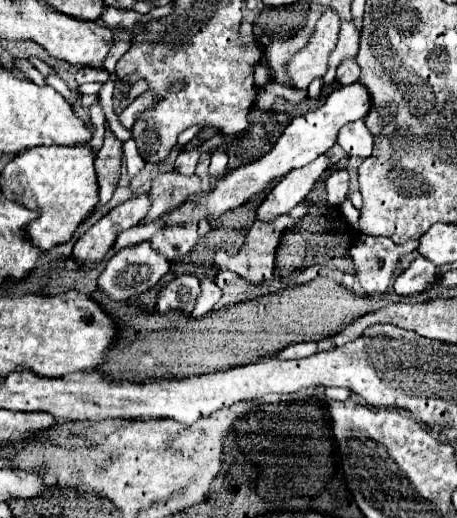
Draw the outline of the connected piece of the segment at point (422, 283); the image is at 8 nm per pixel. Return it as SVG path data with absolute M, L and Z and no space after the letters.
M416 256L408 270L394 280L394 292L400 296L412 296L424 292L430 284L440 282L440 270L424 256Z

